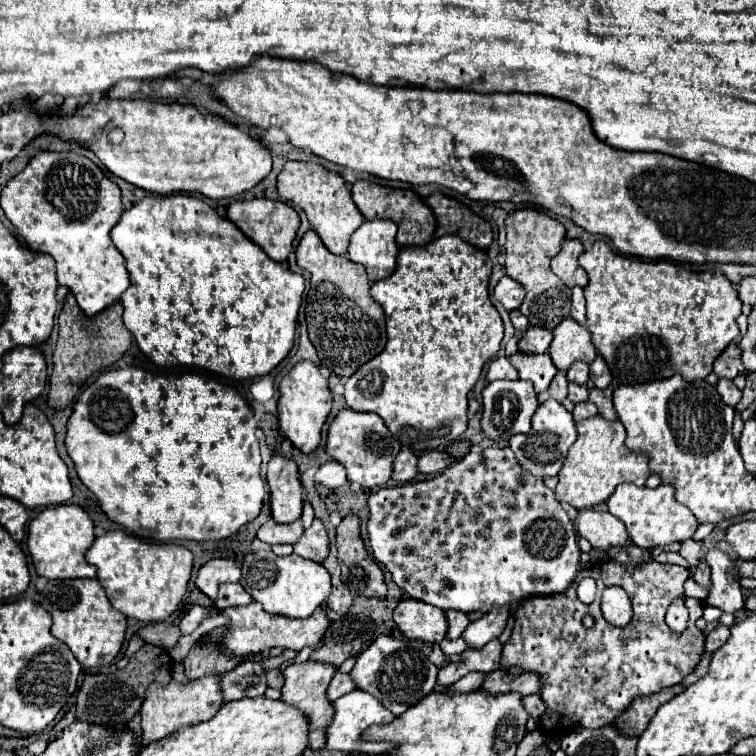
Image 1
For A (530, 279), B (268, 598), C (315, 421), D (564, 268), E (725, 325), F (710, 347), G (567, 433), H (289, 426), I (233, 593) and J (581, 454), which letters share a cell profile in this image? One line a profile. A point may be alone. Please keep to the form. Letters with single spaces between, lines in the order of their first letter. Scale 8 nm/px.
A
B
C H
D
E F
G
I
J

